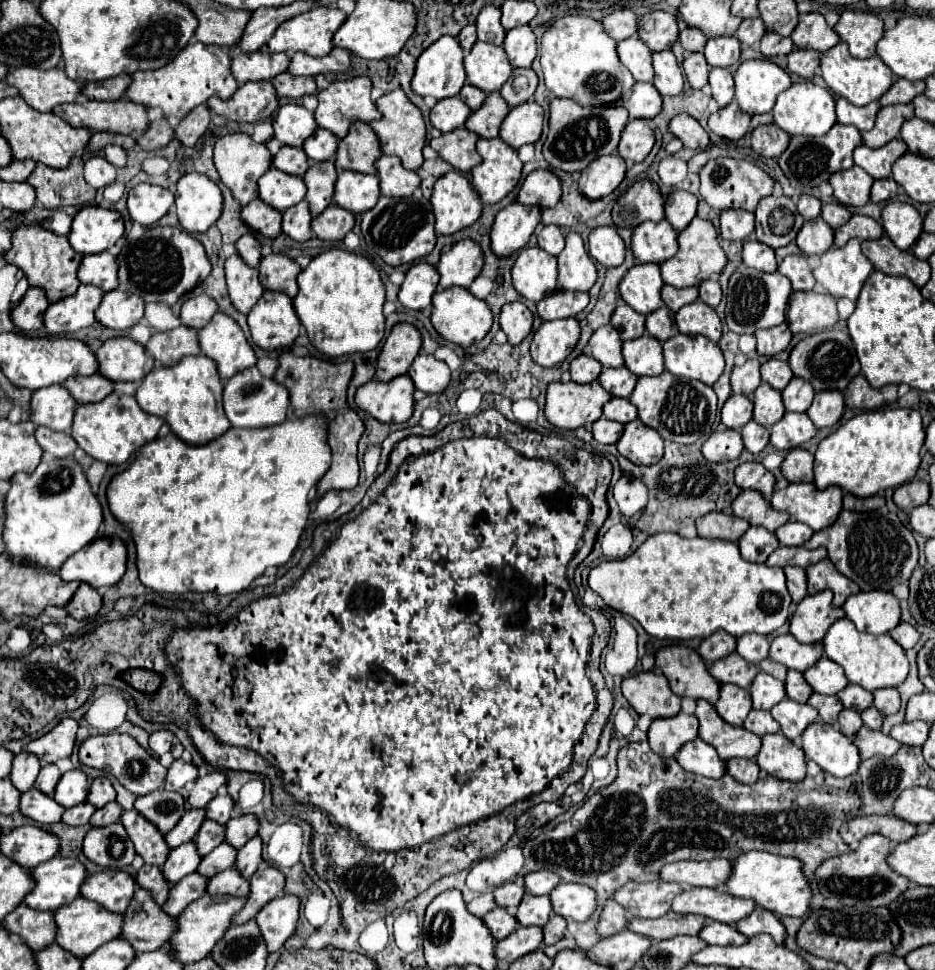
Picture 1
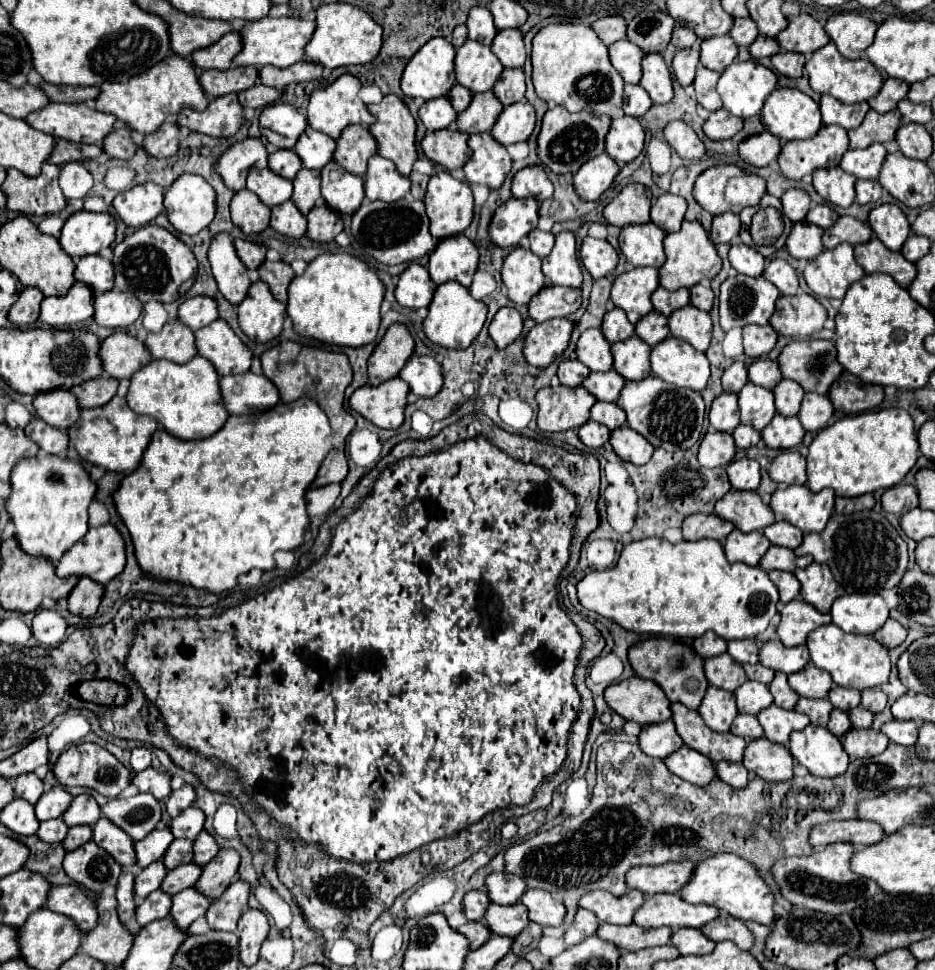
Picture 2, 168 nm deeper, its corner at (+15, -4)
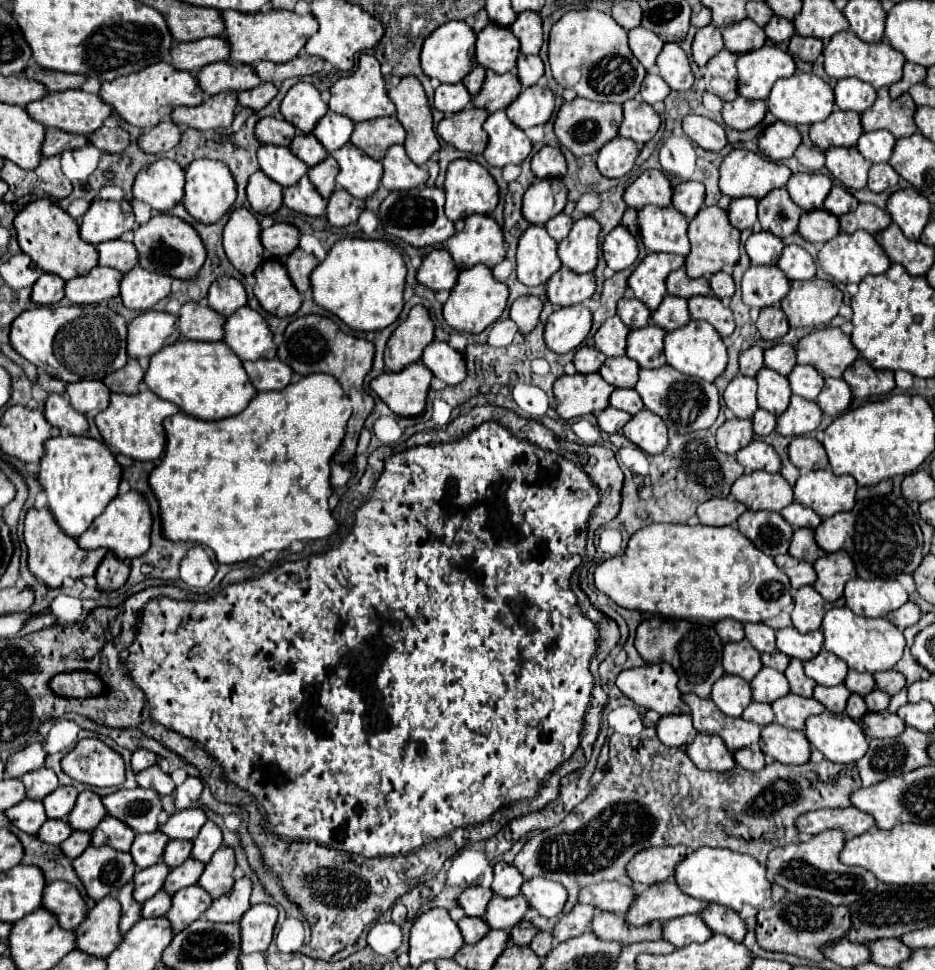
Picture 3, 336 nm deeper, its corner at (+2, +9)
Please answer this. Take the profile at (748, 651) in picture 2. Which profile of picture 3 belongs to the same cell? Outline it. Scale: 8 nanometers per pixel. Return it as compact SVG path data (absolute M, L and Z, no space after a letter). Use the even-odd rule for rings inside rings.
M745 624L745 638L753 644L757 652L775 650L775 630L767 624Z

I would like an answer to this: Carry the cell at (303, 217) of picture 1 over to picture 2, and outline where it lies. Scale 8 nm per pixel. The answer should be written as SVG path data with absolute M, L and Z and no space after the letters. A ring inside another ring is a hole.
M284 201L278 207L272 207L270 227L288 237L302 237L306 233L306 217L292 201Z

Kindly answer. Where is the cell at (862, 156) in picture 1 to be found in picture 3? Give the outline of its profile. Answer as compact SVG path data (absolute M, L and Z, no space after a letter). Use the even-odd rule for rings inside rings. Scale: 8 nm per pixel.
M887 130L865 132L857 142L857 150L861 152L861 156L873 164L889 162L893 146L895 146L895 136L889 134Z

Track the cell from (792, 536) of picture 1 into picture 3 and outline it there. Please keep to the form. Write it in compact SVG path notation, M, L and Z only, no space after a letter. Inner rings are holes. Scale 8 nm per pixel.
M791 502L789 506L785 506L785 508L781 510L781 516L783 516L793 528L817 528L819 522L821 522L821 518L819 518L813 510L805 508L805 506L797 504L797 502Z

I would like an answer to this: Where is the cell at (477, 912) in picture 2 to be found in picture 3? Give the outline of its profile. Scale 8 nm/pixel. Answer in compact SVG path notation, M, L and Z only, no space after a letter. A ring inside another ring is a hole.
M469 886L461 896L459 896L459 904L461 908L467 912L467 916L485 916L489 898L493 898L493 890L491 888L483 888L483 886Z

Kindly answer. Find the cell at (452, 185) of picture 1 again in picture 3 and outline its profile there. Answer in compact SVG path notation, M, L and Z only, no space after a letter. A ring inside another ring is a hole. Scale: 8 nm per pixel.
M459 158L447 168L445 214L459 222L469 214L491 214L497 206L497 184L475 160Z

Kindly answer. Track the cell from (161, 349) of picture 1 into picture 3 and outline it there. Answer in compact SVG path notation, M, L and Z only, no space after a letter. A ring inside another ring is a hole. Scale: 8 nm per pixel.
M187 302L179 312L177 326L183 340L215 342L223 340L223 322L225 318L215 310L209 310L205 304Z

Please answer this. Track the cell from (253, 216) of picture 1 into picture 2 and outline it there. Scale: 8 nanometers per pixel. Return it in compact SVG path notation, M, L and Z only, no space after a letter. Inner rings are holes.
M240 189L238 193L234 193L230 211L232 211L232 223L246 235L260 233L270 223L270 209L258 199L256 193L248 189Z

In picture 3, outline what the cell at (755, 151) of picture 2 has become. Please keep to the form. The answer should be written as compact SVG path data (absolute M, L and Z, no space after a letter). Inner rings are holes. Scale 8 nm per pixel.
M783 122L771 124L759 136L759 150L761 154L769 156L771 160L785 160L791 158L801 144L801 134L795 126L787 126Z

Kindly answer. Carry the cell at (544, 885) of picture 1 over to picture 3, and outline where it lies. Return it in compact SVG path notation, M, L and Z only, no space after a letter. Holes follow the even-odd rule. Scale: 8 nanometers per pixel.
M497 862L495 864L495 878L491 884L491 890L503 898L517 896L521 892L525 878L521 878L521 872L507 862Z

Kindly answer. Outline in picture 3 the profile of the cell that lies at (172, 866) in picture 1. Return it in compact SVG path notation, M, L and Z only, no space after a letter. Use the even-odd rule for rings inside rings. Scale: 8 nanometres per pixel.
M157 862L155 866L149 866L145 870L135 872L133 882L135 882L135 892L133 898L143 904L147 898L151 898L155 892L159 892L163 888L163 882L169 874L169 866L165 866L165 862Z

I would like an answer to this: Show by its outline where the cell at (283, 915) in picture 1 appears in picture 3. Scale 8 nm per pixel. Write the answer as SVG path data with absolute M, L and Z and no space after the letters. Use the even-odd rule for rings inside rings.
M255 904L241 918L241 952L267 952L277 922L277 908L271 904Z

